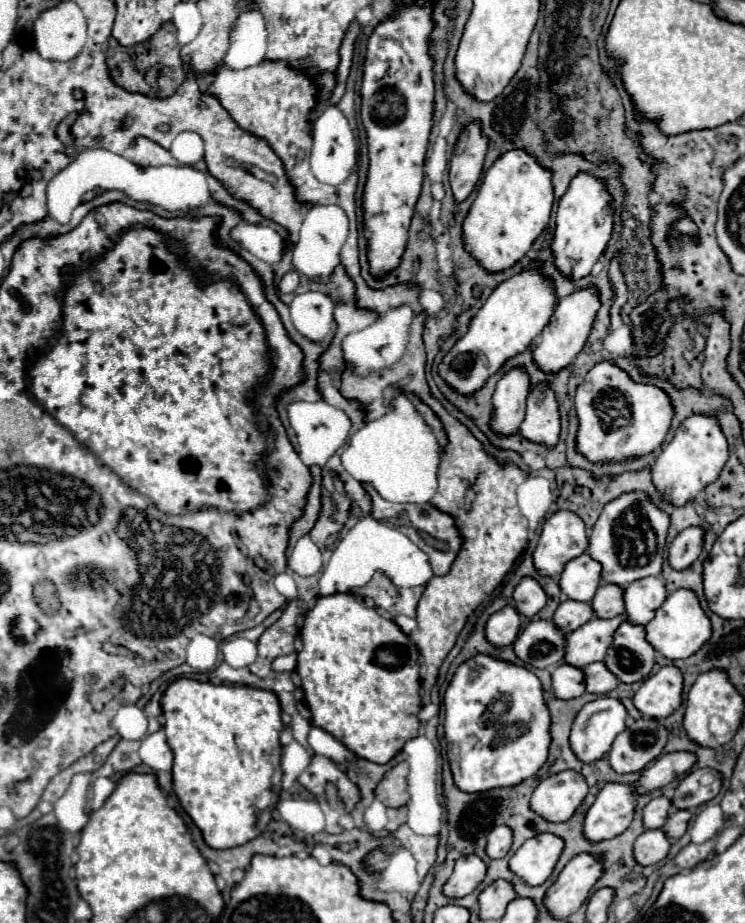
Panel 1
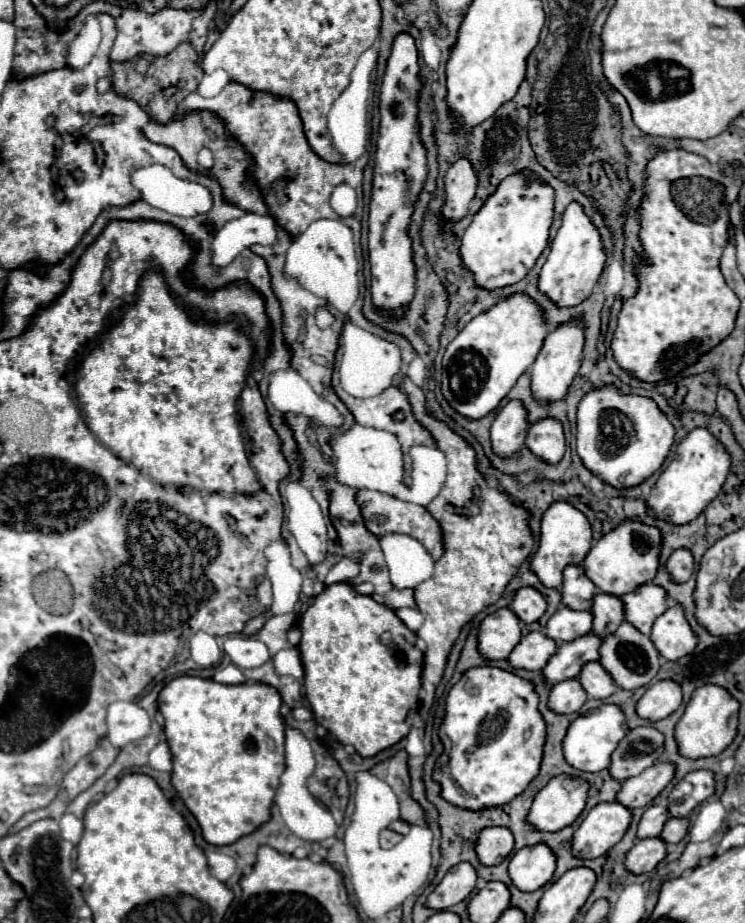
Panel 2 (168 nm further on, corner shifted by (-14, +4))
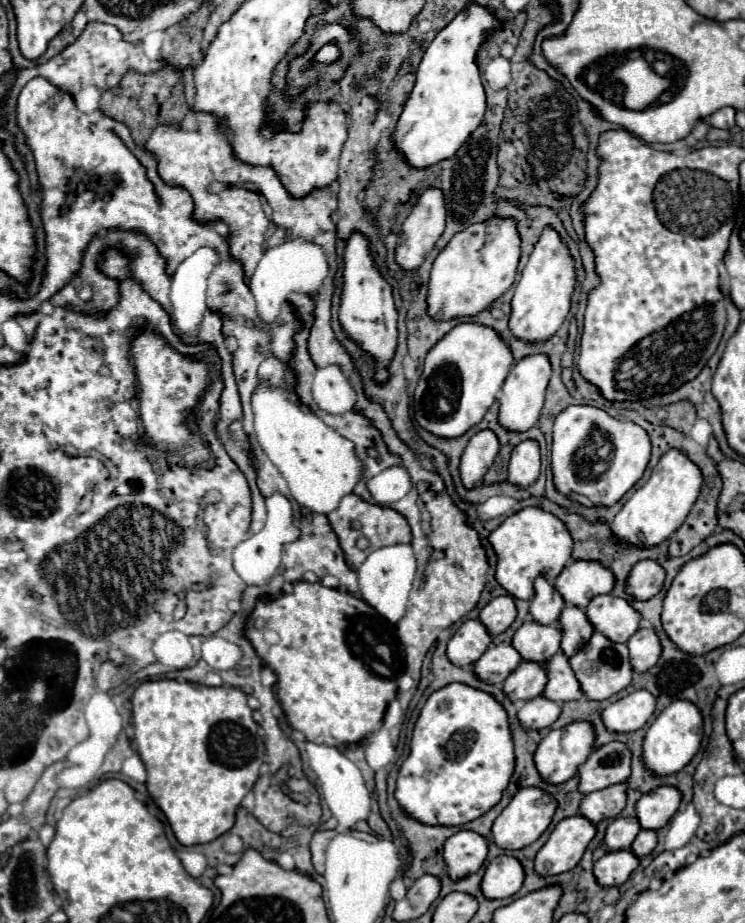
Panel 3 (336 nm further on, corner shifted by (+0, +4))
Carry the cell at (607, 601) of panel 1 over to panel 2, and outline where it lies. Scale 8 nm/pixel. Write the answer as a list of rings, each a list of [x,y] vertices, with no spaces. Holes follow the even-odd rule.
[[[598,594],[594,598],[592,614],[594,614],[594,628],[592,628],[594,634],[602,634],[602,638],[606,638],[608,634],[614,634],[614,630],[622,624],[626,616],[624,602],[614,594]]]

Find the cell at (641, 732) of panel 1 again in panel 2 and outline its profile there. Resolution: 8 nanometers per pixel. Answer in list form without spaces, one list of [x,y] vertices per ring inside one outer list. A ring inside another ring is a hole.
[[[652,726],[632,728],[612,752],[610,774],[618,780],[628,780],[642,774],[664,752],[664,734]]]

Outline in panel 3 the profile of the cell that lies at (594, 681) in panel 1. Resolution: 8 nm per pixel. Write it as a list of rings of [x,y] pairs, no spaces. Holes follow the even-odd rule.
[[[554,654],[546,664],[546,686],[542,696],[554,702],[566,702],[566,700],[578,700],[584,694],[580,694],[580,684],[576,682],[576,676],[572,674],[572,668],[568,666],[568,658],[564,654]]]

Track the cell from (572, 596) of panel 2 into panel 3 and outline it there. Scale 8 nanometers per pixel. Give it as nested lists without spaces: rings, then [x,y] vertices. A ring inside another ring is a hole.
[[[536,578],[534,582],[534,598],[530,602],[532,620],[544,626],[556,626],[564,600],[556,594],[556,588],[546,578]]]

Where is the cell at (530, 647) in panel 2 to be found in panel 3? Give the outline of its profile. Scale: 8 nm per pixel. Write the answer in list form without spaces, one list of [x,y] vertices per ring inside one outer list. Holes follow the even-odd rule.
[[[498,644],[486,650],[470,668],[478,680],[486,684],[502,684],[518,664],[520,654],[510,644]]]

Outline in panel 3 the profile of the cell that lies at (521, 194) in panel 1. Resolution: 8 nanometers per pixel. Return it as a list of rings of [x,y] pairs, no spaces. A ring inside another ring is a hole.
[[[492,218],[458,232],[434,260],[426,296],[428,316],[440,322],[480,314],[512,286],[518,258],[520,236],[512,218]]]

